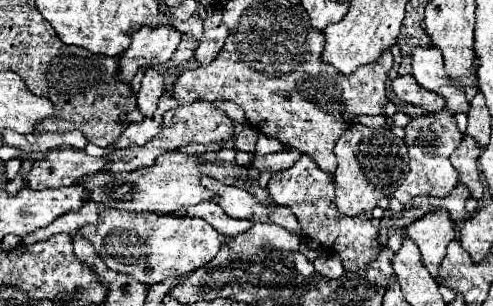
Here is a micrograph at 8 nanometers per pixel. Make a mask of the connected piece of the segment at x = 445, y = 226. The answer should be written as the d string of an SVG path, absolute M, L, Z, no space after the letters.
M434 209L406 227L406 235L418 245L424 267L438 277L438 267L446 255L446 247L456 239L456 227L444 209Z

